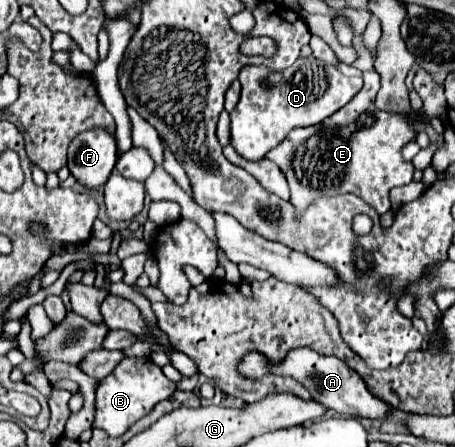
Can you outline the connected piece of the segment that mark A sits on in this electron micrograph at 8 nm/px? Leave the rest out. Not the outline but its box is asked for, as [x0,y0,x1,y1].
[275,349,391,419]

